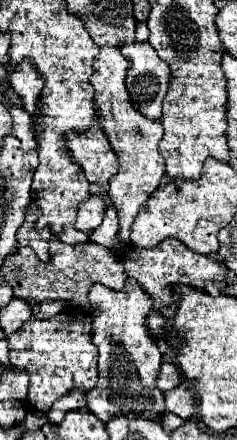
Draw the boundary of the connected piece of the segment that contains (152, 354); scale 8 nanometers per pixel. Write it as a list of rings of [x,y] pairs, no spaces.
[[[129,277],[123,291],[113,291],[99,283],[93,285],[89,303],[93,307],[93,343],[99,349],[99,381],[95,389],[87,393],[89,409],[105,423],[111,415],[149,415],[147,419],[161,423],[161,417],[167,413],[163,391],[159,391],[155,383],[161,353],[145,327],[147,313],[153,309],[151,297]]]

